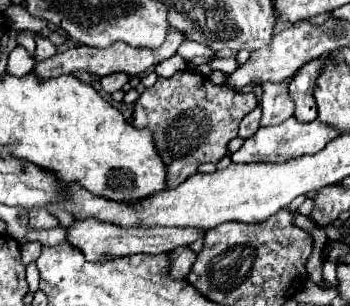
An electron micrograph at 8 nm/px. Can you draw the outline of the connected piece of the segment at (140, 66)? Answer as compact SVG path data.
M172 30L164 42L164 46L160 46L158 50L146 50L146 48L132 48L132 46L126 46L124 42L114 42L110 44L108 48L92 48L92 46L76 46L76 48L70 48L62 54L54 54L52 58L46 58L46 60L40 60L36 62L34 66L34 72L40 76L40 78L54 78L54 76L60 76L60 74L72 74L76 70L86 70L90 74L96 74L96 76L108 76L112 72L124 72L124 74L140 74L140 72L146 72L148 68L156 66L158 62L170 58L176 54L178 46L182 44L182 34Z

